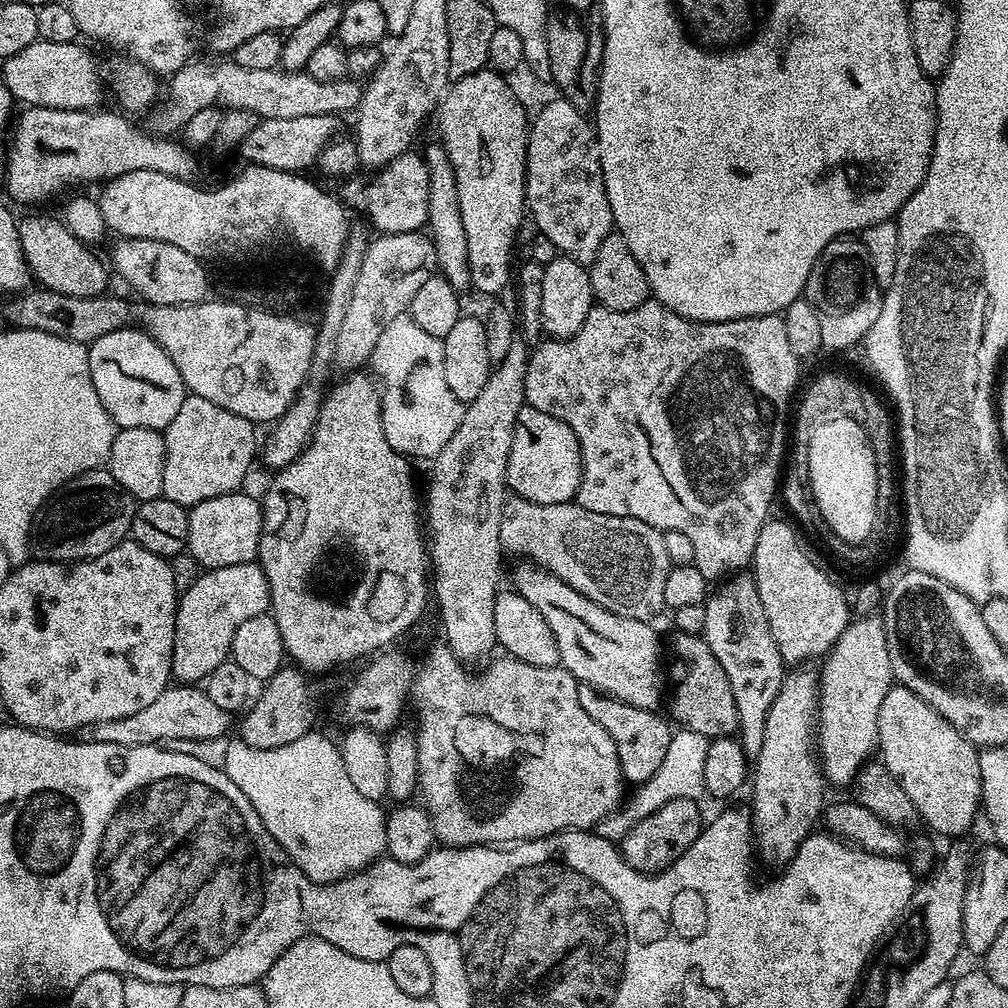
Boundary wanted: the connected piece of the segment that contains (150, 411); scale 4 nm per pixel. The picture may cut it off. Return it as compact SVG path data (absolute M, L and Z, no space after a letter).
M129 326L102 334L102 338L88 345L88 361L94 390L98 390L98 398L102 398L102 406L106 406L117 429L163 430L182 407L186 389L178 366L170 362L159 342L139 327Z

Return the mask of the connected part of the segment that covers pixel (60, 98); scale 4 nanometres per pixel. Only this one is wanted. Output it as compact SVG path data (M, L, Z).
M35 40L26 50L3 61L2 79L10 90L13 101L33 108L54 110L96 110L104 96L104 76L96 60L80 42L46 42Z

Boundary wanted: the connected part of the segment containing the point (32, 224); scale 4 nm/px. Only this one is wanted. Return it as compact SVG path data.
M28 216L19 221L20 241L22 242L22 254L26 258L28 268L32 272L33 281L39 287L48 288L63 296L103 296L109 291L108 272L104 264L91 252L89 245L79 240L68 227L64 225L63 219L52 216Z

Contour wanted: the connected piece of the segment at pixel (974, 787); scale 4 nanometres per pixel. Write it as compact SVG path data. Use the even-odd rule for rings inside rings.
M892 686L885 696L885 700L881 702L880 716L879 716L879 741L878 752L882 757L882 763L885 768L890 770L890 774L896 778L896 781L902 786L902 790L906 790L906 798L910 798L910 802L914 802L916 807L917 817L922 821L925 820L934 831L940 836L960 836L972 823L976 820L976 812L981 811L982 805L980 802L980 791L982 790L982 782L980 781L980 775L978 774L978 758L980 752L976 745L971 744L969 740L965 738L950 722L946 722L946 718L942 718L937 712L932 709L924 699L919 695L916 696L911 692L908 686L900 686L904 688L898 688L898 686Z

